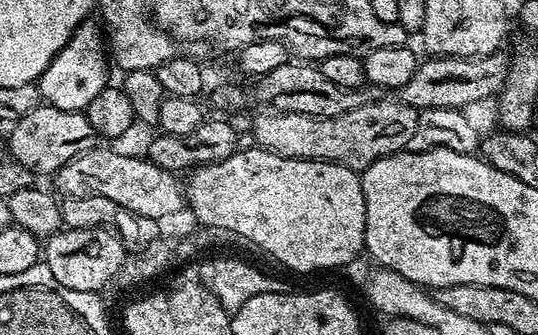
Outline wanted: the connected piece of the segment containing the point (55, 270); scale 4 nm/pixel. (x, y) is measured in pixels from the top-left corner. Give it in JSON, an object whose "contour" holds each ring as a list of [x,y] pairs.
{"contour":[[[109,227],[100,228],[67,228],[55,236],[49,237],[44,244],[44,263],[56,277],[60,286],[68,286],[68,290],[101,293],[102,288],[110,288],[116,270],[127,258],[127,250],[122,240]]]}

